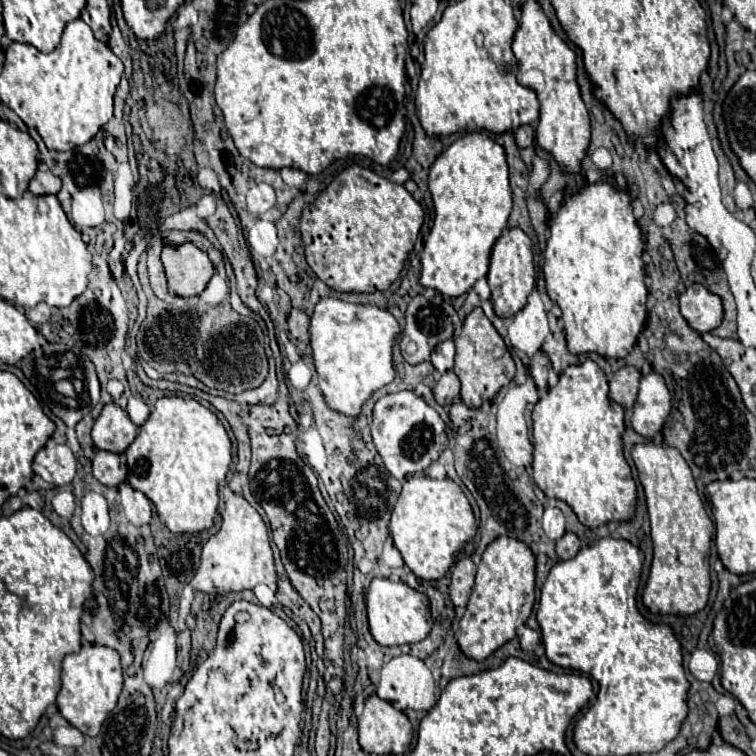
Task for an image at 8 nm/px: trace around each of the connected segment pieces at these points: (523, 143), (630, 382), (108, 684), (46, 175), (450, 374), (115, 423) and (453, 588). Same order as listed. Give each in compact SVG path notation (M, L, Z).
M521 125L519 129L515 129L515 141L517 141L519 149L531 147L531 145L533 145L533 139L535 139L535 129L533 129L533 125Z
M633 365L621 367L609 379L609 397L623 407L631 407L633 401L637 399L639 379L641 379L641 373L637 367Z
M83 645L79 653L65 655L63 659L63 673L61 673L63 687L57 695L57 707L61 715L77 727L85 735L97 735L105 717L117 705L117 697L123 687L123 673L119 663L119 653L111 647L103 645Z
M37 171L33 181L29 183L29 191L33 195L57 195L61 189L61 179L55 177L51 171Z
M445 371L443 377L437 381L435 389L433 389L433 395L435 395L435 401L443 407L451 405L457 395L459 395L459 379L455 375L455 371Z
M115 403L103 407L91 431L93 445L101 451L111 453L123 453L133 443L135 435L137 427L131 423L129 415Z
M465 557L455 563L455 569L451 573L451 585L449 585L449 597L455 607L465 607L473 589L477 567L471 561L471 557Z

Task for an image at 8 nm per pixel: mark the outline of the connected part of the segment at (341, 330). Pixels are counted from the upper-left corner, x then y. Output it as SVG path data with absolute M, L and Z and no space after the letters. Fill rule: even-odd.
M321 297L311 315L309 333L311 333L311 355L319 375L319 387L323 391L325 403L333 411L347 417L357 417L365 401L373 395L373 391L385 387L395 379L391 357L393 357L395 339L399 335L399 323L387 309L379 309L375 305L357 305L357 303L349 303L333 297Z

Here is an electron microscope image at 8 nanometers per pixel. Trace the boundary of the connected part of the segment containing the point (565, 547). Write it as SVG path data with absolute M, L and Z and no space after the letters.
M565 533L559 541L557 541L557 555L559 559L567 561L569 557L575 557L577 555L577 549L581 547L581 541L575 533Z

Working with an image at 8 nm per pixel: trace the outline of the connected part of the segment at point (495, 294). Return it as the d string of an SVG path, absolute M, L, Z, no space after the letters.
M509 229L505 235L501 235L491 251L491 265L487 273L489 285L491 285L491 301L493 309L499 317L509 319L517 311L523 309L529 293L535 287L535 267L533 267L533 251L531 251L531 239L521 229Z

